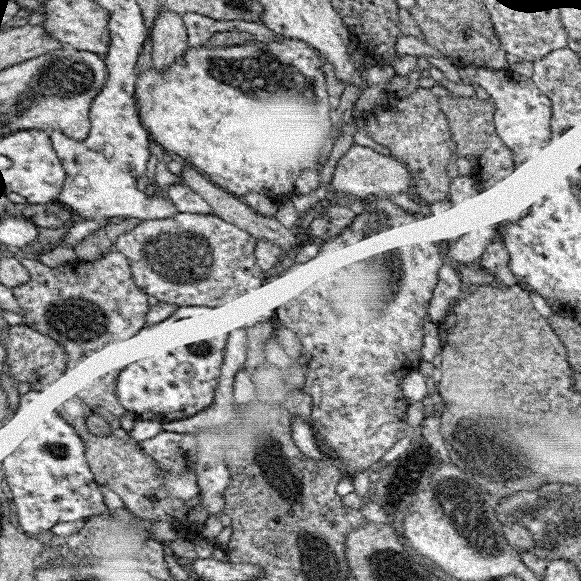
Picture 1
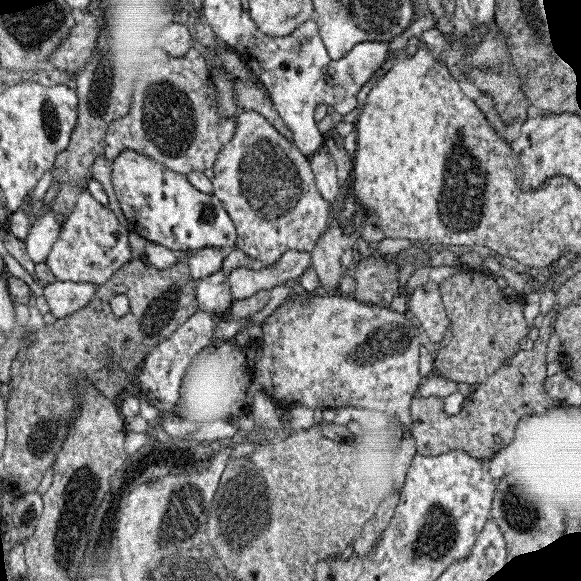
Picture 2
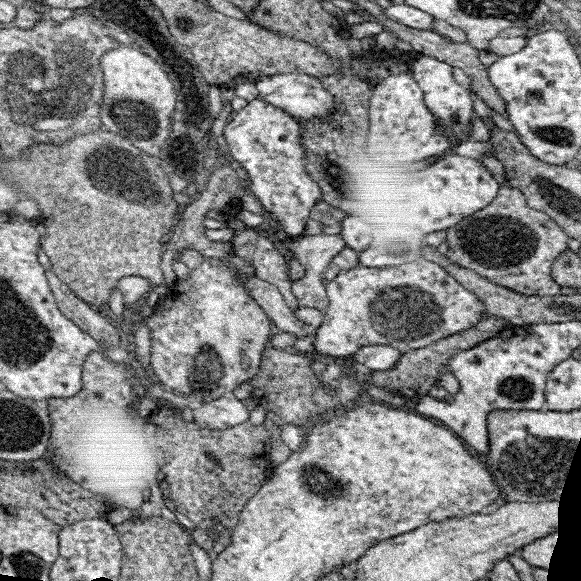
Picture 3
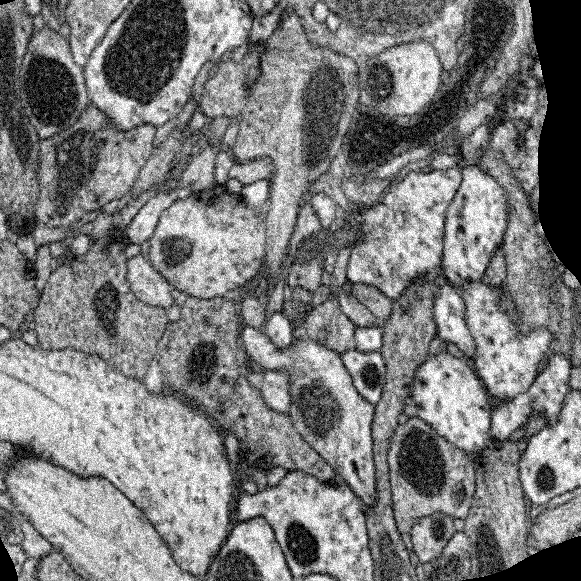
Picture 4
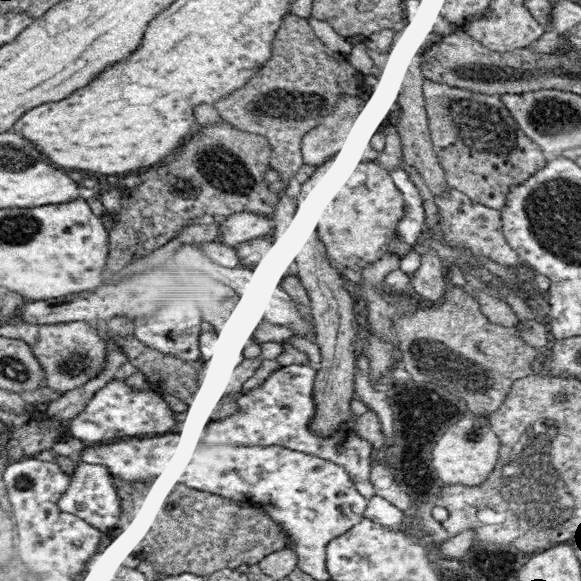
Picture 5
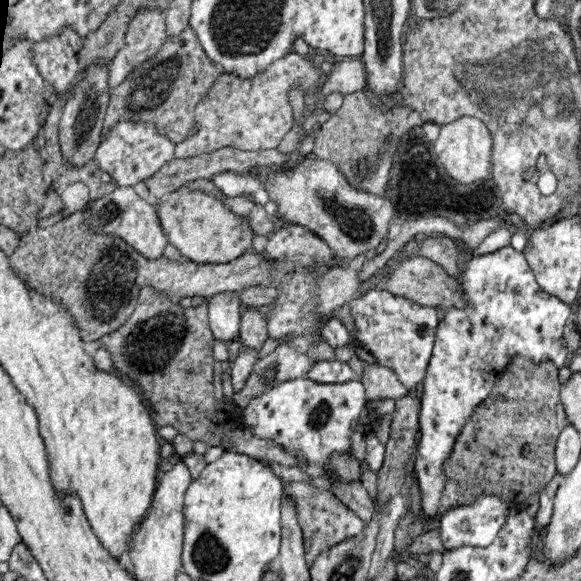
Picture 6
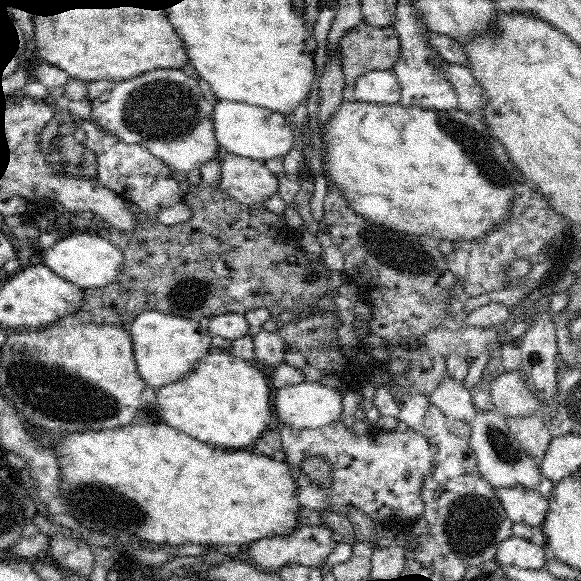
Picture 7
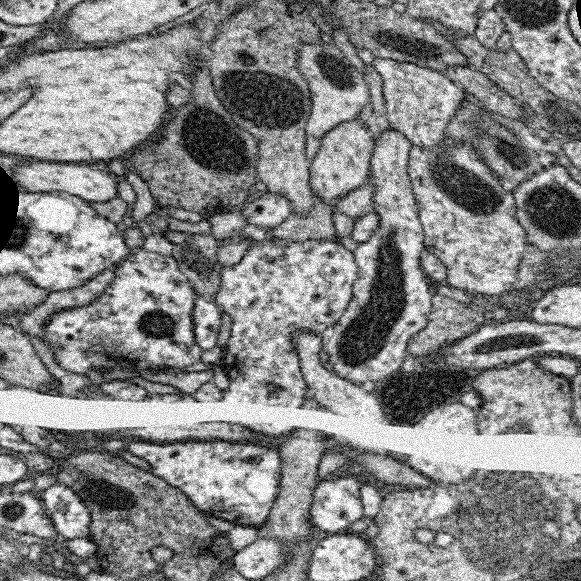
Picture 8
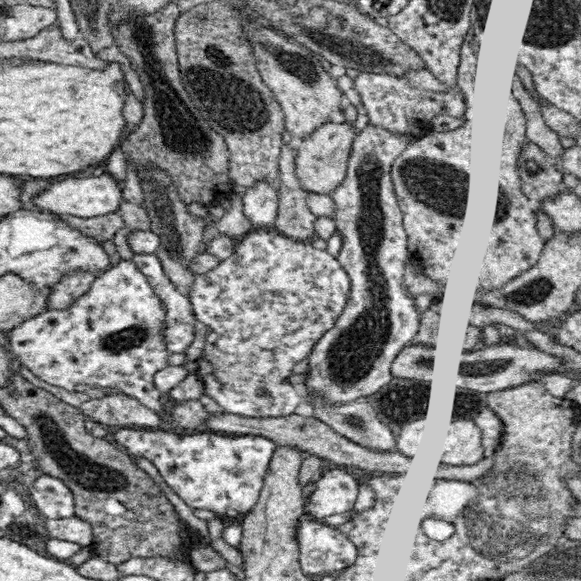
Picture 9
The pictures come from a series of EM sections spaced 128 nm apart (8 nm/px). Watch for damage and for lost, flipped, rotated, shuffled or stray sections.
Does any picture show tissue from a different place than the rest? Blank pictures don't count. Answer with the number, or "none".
7

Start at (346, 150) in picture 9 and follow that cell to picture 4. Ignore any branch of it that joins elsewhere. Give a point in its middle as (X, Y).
(208, 244)

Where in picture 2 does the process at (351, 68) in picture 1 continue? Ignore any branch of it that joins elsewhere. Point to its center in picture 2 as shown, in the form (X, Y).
(579, 146)

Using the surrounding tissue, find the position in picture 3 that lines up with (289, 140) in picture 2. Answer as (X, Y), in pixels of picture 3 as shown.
(431, 345)

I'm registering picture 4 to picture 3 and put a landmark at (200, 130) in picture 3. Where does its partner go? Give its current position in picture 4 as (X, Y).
(399, 141)

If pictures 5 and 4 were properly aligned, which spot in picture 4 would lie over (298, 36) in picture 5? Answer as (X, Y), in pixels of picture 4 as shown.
(46, 339)

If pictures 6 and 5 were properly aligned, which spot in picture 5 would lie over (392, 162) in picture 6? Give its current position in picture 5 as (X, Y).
(441, 383)

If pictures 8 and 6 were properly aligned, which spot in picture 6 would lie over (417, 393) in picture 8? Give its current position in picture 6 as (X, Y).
(420, 179)

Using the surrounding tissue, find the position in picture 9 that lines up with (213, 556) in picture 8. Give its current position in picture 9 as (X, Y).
(209, 546)

